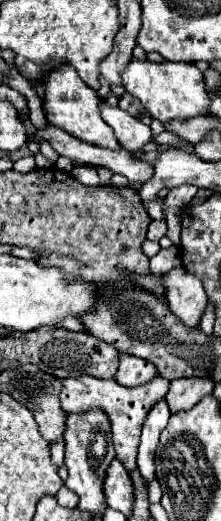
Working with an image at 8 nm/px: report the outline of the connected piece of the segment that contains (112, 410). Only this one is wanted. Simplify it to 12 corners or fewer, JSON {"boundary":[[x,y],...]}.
{"boundary":[[84,374],[62,380],[68,412],[104,408],[116,458],[134,470],[142,422],[170,380],[124,388]]}

